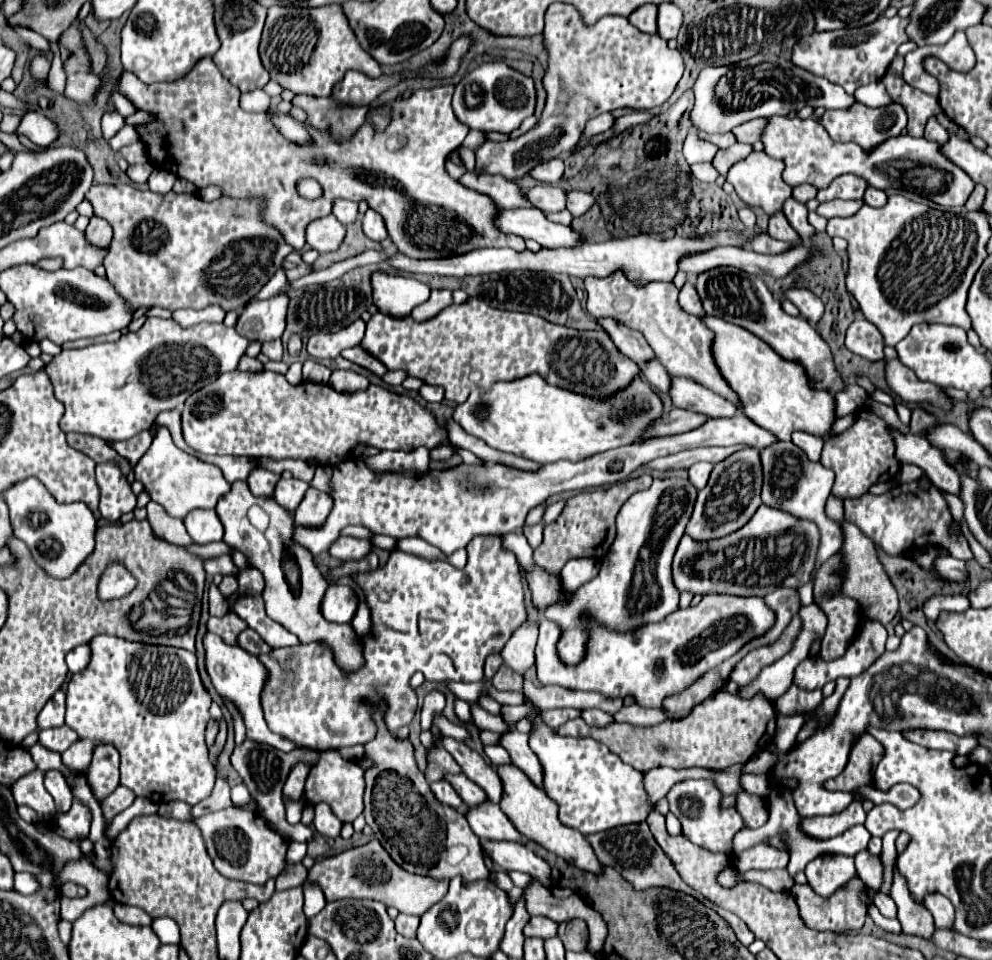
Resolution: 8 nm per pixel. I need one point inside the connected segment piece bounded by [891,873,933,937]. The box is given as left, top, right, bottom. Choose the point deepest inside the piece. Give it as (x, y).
(915, 920)

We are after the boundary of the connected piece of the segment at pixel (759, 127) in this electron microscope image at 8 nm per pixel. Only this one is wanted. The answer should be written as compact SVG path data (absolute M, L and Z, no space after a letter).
M753 119L753 121L747 121L739 127L733 129L737 141L741 143L757 143L759 141L759 133L763 131L763 125L767 125L767 119Z

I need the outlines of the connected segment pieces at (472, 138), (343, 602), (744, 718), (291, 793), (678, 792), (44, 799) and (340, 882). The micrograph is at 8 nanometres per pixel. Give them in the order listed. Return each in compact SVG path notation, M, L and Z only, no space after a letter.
M471 129L471 133L465 137L465 141L463 141L463 145L461 145L461 147L471 149L471 151L475 153L477 145L479 145L479 143L485 143L485 141L487 141L487 137L485 137L485 133L483 133L483 131L473 131L473 129Z
M331 585L325 593L321 611L327 621L351 621L357 613L359 597L349 585Z
M717 693L705 703L697 705L685 719L677 721L667 719L655 727L611 723L599 729L599 727L589 727L579 717L561 725L557 733L567 737L593 737L639 771L663 765L673 769L685 769L685 767L725 769L733 763L745 763L759 752L759 747L771 743L775 735L776 721L774 705L771 705L763 695L755 695L751 699L739 699L737 695L731 693Z
M305 763L293 767L293 771L289 773L289 779L287 779L285 787L283 787L283 797L285 797L285 799L297 801L297 799L301 797L309 769L311 769L311 765L305 765Z
M701 779L701 781L675 783L667 793L667 801L669 801L669 811L681 819L683 835L687 835L695 845L701 845L709 851L723 851L723 853L733 851L731 839L743 827L743 819L735 811L735 807L719 809L721 793L709 781Z
M29 773L27 777L21 777L13 783L13 797L17 805L27 805L37 811L39 819L51 821L57 813L53 797L43 787L43 773Z
M371 839L365 845L347 849L339 855L323 857L321 861L315 861L315 865L309 869L309 879L323 889L327 901L375 899L407 915L425 913L431 905L443 899L449 885L447 881L435 881L433 877L419 877L415 873L407 873L403 867L391 861L391 855L385 853L385 849L377 839Z

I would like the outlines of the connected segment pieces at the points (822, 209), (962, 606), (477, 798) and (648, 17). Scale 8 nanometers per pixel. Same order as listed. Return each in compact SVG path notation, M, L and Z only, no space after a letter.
M827 201L827 203L821 203L817 207L817 215L825 217L825 219L831 219L831 217L851 217L855 215L859 209L861 209L863 201Z
M931 595L925 603L923 603L923 613L927 617L927 623L935 623L937 615L941 611L965 611L969 609L969 601L967 597L961 595Z
M463 773L461 775L447 775L447 781L455 787L455 791L459 793L459 797L471 807L471 805L481 805L483 801L487 801L487 793L473 783L471 779L467 779Z
M643 5L639 9L635 9L635 13L631 13L631 17L627 17L631 21L631 25L639 27L645 33L655 33L657 31L657 7L655 5Z

